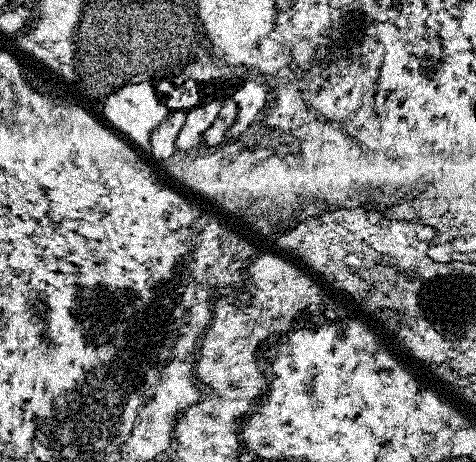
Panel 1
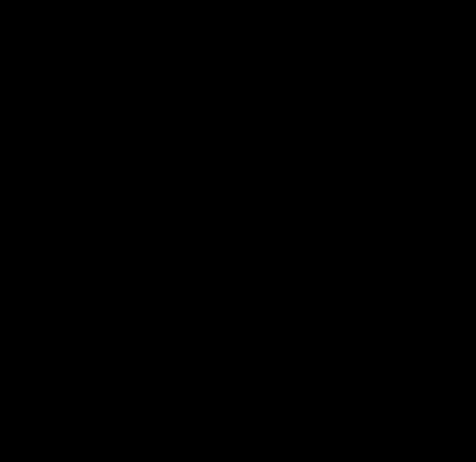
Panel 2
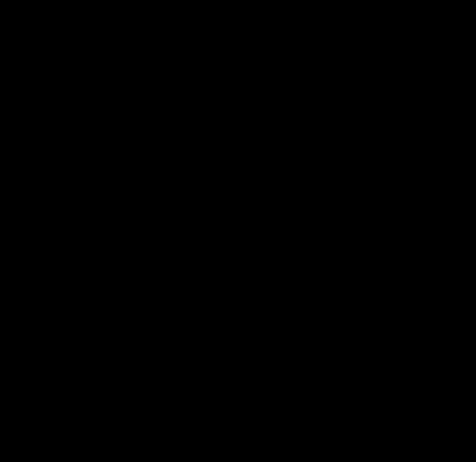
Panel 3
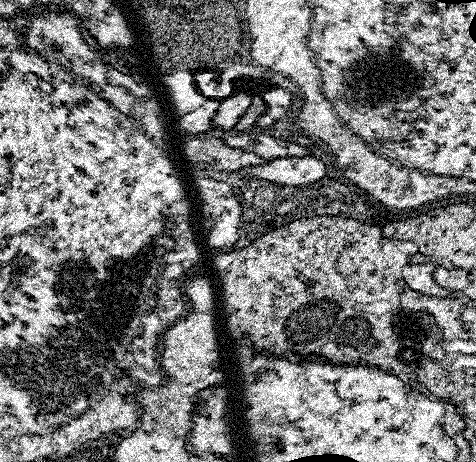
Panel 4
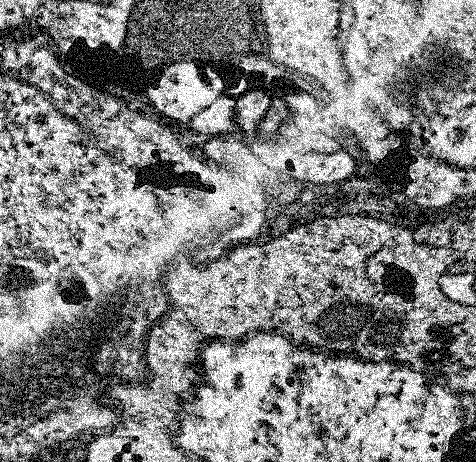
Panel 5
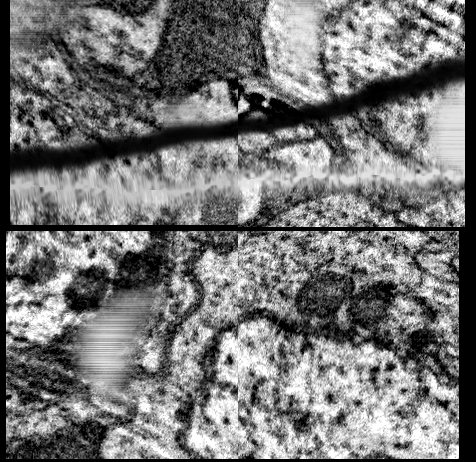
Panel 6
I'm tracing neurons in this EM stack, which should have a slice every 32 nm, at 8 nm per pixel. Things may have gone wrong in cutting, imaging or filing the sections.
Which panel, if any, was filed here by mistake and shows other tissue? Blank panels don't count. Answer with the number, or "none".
none

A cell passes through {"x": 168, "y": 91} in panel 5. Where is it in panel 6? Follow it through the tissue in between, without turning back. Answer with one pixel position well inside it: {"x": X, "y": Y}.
{"x": 209, "y": 109}

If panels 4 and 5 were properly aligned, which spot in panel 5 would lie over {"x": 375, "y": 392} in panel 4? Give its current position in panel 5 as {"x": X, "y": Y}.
{"x": 396, "y": 388}

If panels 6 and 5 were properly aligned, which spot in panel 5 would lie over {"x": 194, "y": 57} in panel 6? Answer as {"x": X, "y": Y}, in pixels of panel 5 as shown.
{"x": 156, "y": 43}

